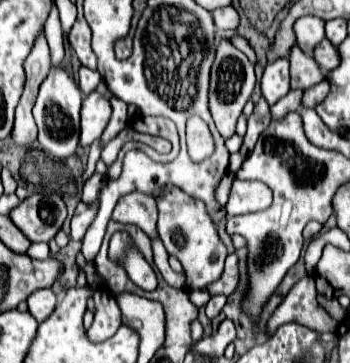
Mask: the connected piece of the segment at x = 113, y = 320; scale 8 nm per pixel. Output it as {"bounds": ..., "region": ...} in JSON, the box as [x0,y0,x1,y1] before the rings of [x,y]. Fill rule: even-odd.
{"bounds":[88,291,122,343],"region":[[[96,291],[94,301],[96,301],[96,315],[92,327],[88,329],[88,335],[90,341],[100,343],[110,339],[118,331],[118,327],[122,325],[122,315],[116,299],[110,293]]]}

